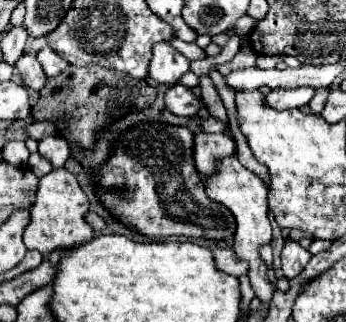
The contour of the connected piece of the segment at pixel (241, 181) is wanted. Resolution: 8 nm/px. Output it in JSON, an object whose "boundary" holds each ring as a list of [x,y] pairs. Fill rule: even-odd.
{"boundary":[[[222,157],[214,169],[212,175],[206,177],[206,193],[212,201],[218,201],[226,205],[232,215],[236,217],[236,233],[234,233],[234,251],[238,257],[248,261],[250,265],[250,283],[256,291],[256,297],[260,297],[262,303],[268,303],[272,299],[272,285],[266,277],[266,265],[258,253],[258,249],[266,243],[272,241],[272,229],[270,229],[270,219],[268,219],[268,189],[262,183],[260,177],[256,177],[252,171],[248,171],[238,157]]]}

